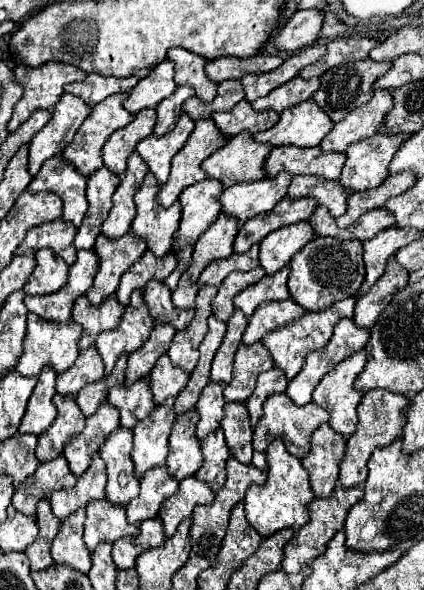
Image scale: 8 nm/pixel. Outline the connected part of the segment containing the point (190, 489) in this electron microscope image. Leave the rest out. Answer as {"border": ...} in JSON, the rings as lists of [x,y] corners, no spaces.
{"border":[[[194,476],[184,478],[180,482],[180,492],[174,494],[172,498],[168,498],[158,512],[158,518],[164,524],[166,536],[174,536],[178,524],[192,516],[194,506],[212,504],[212,500],[214,500],[214,492],[210,492],[210,488],[206,488],[206,484],[202,484]]]}

